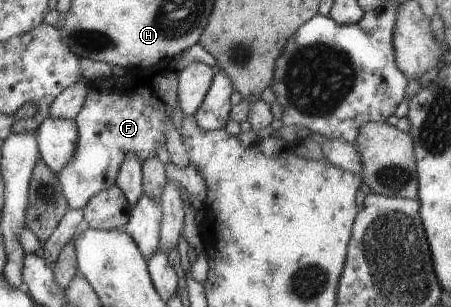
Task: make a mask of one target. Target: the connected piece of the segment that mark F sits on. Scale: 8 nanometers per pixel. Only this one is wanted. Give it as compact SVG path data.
M196 43L165 60L162 65L126 70L123 76L110 75L93 78L93 83L87 82L83 105L73 121L77 128L73 155L55 175L68 209L84 208L93 195L114 185L128 153L141 162L156 157L157 150L166 142L163 118L170 117L178 100L179 68L194 61L215 67L214 57Z

